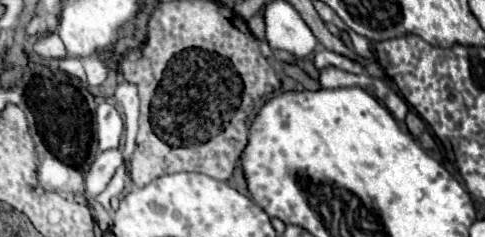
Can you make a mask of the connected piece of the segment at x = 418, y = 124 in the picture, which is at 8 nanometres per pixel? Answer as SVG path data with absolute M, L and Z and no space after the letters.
M411 110L409 114L407 114L407 118L405 118L405 124L407 124L407 128L409 128L409 132L415 136L415 138L419 138L421 136L421 132L425 130L425 122Z

